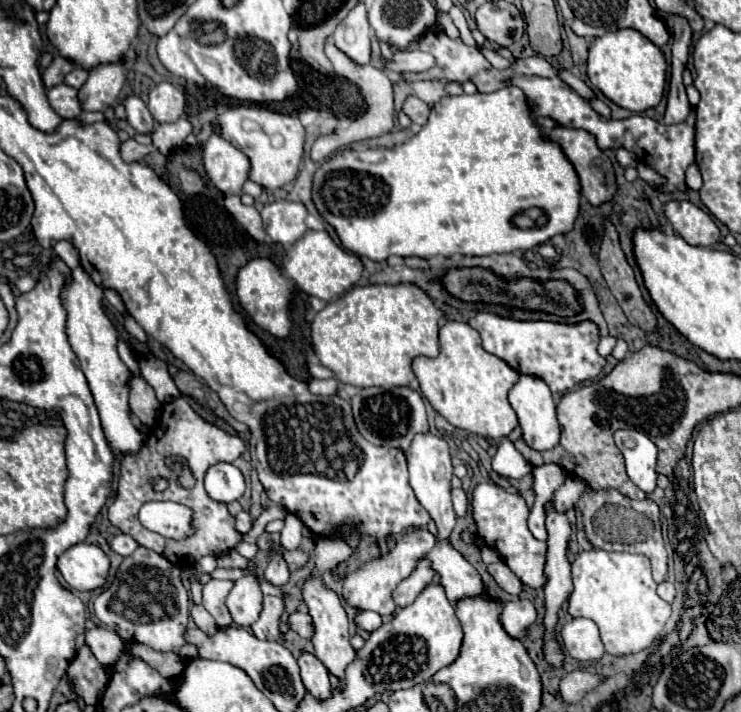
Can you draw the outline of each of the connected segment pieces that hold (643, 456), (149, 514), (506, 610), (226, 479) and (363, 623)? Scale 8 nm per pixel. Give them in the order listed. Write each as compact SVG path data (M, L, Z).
M637 430L615 432L615 444L621 450L629 478L645 492L651 494L657 482L657 446Z
M147 502L139 512L141 524L171 540L183 540L195 532L193 510L179 502Z
M517 600L517 602L503 602L503 628L507 628L507 632L519 640L525 638L525 628L529 624L535 622L535 606L529 600Z
M219 462L211 466L205 474L205 490L213 500L229 504L243 496L245 480L237 466L229 462Z
M359 612L359 616L357 616L355 622L357 622L357 626L373 632L375 628L381 626L381 616L377 612Z

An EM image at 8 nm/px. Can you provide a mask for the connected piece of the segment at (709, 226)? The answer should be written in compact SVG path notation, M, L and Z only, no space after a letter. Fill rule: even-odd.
M689 200L667 202L665 214L671 220L673 230L693 246L713 246L721 238L721 232L711 214L703 212Z

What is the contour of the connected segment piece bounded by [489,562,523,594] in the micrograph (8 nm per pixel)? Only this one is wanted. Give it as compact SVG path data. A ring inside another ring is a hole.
M497 562L497 564L489 564L489 574L495 578L495 582L509 594L519 594L523 584L521 580L509 570L509 566L505 562Z

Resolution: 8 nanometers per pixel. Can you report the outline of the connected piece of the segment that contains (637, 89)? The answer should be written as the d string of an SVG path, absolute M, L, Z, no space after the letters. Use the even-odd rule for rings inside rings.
M617 30L595 38L589 46L587 74L595 88L599 88L611 102L631 112L645 112L655 108L665 92L667 62L663 52L637 30Z

